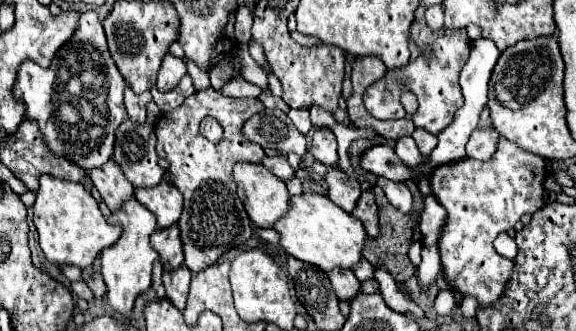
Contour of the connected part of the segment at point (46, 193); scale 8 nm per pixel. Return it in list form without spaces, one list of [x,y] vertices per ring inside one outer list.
[[[53,175],[39,177],[41,187],[37,191],[37,201],[33,205],[33,223],[39,233],[39,245],[47,261],[55,265],[77,265],[81,269],[89,267],[93,259],[121,235],[119,225],[109,225],[99,211],[97,201],[81,185]]]

